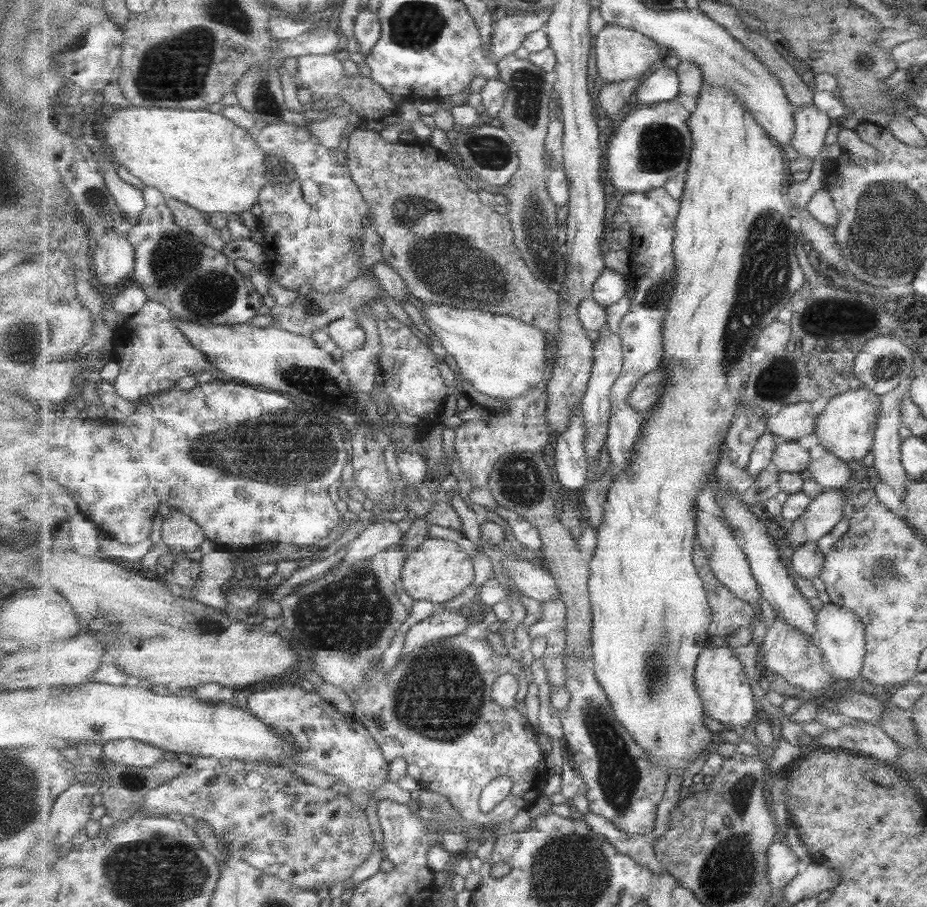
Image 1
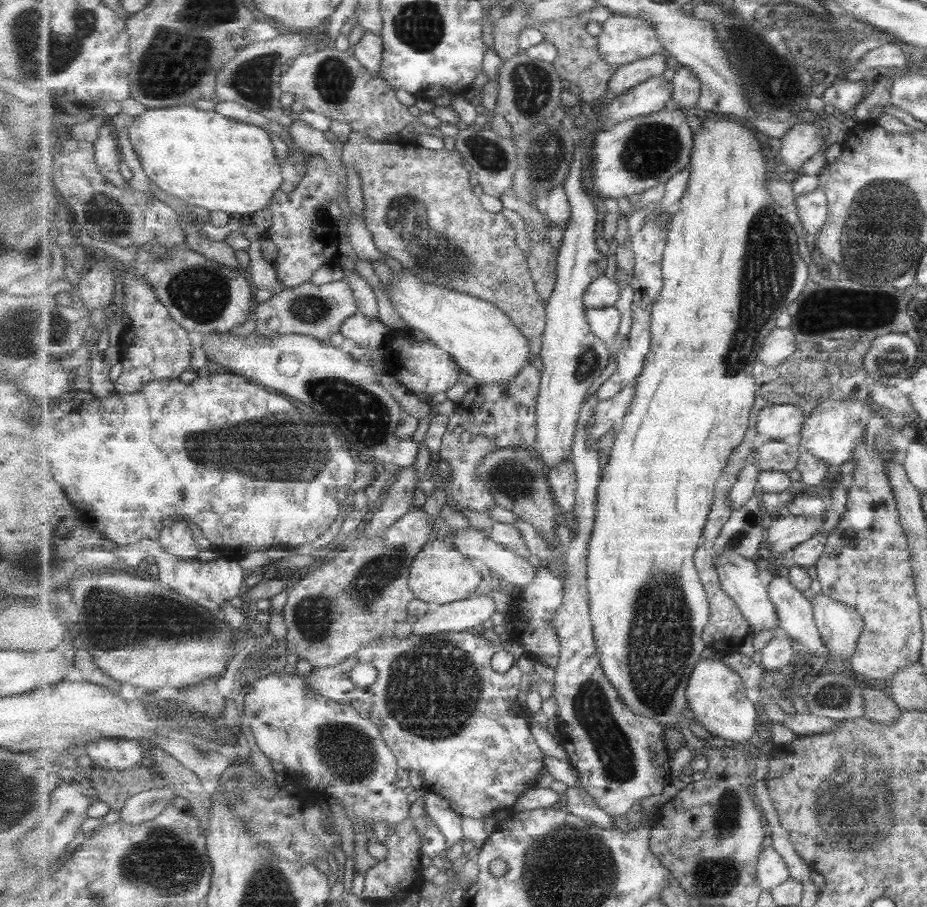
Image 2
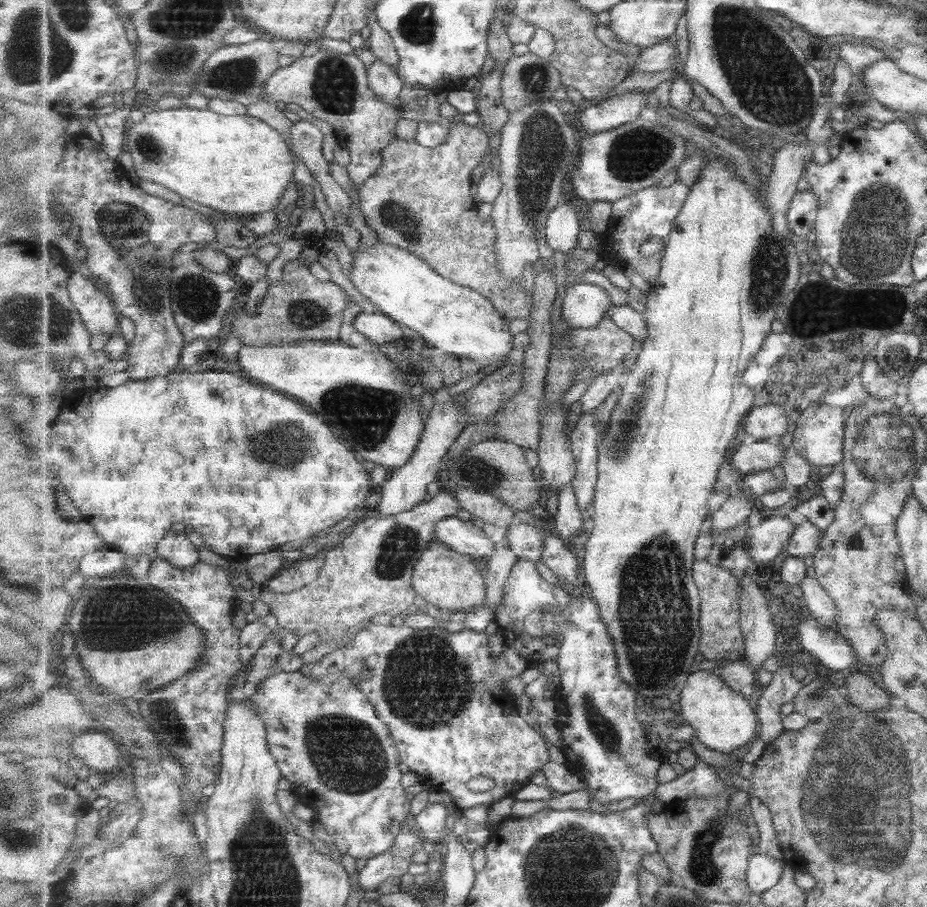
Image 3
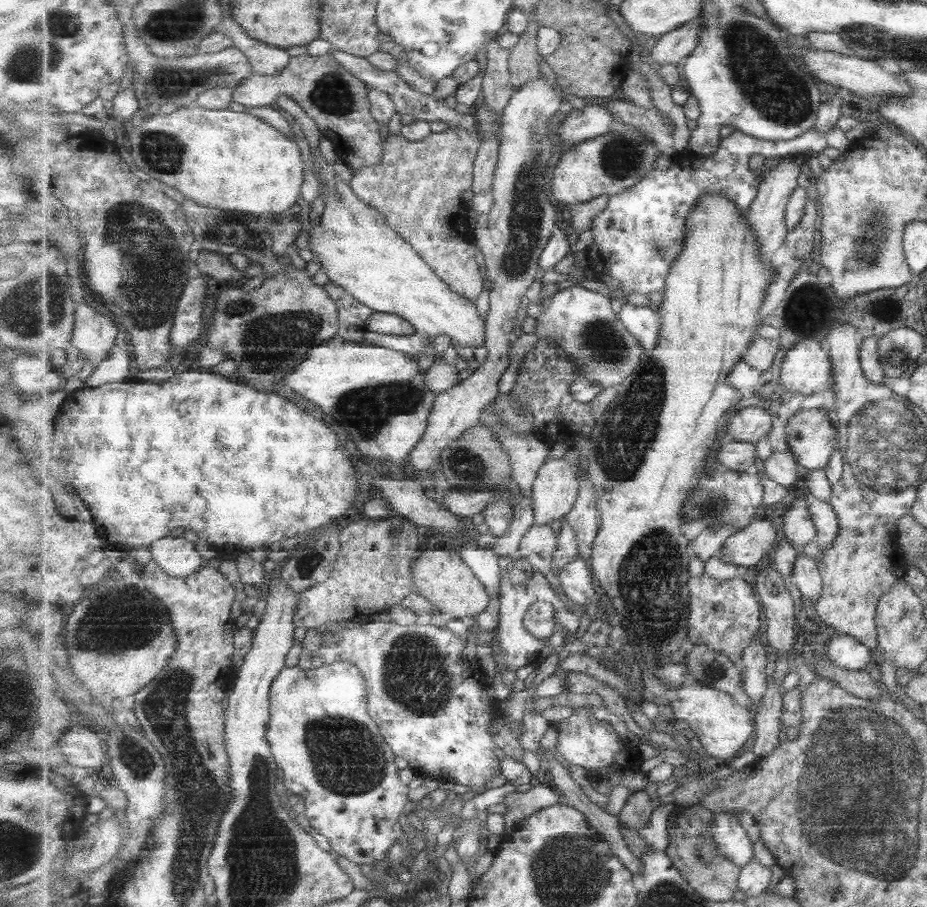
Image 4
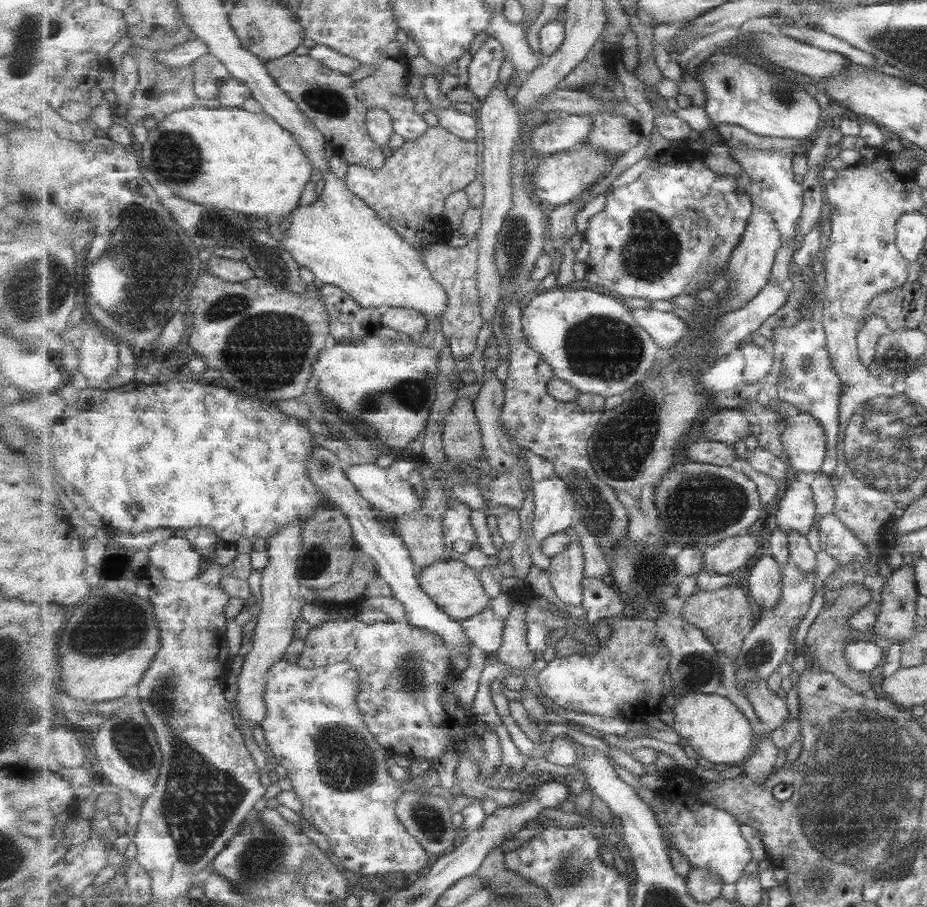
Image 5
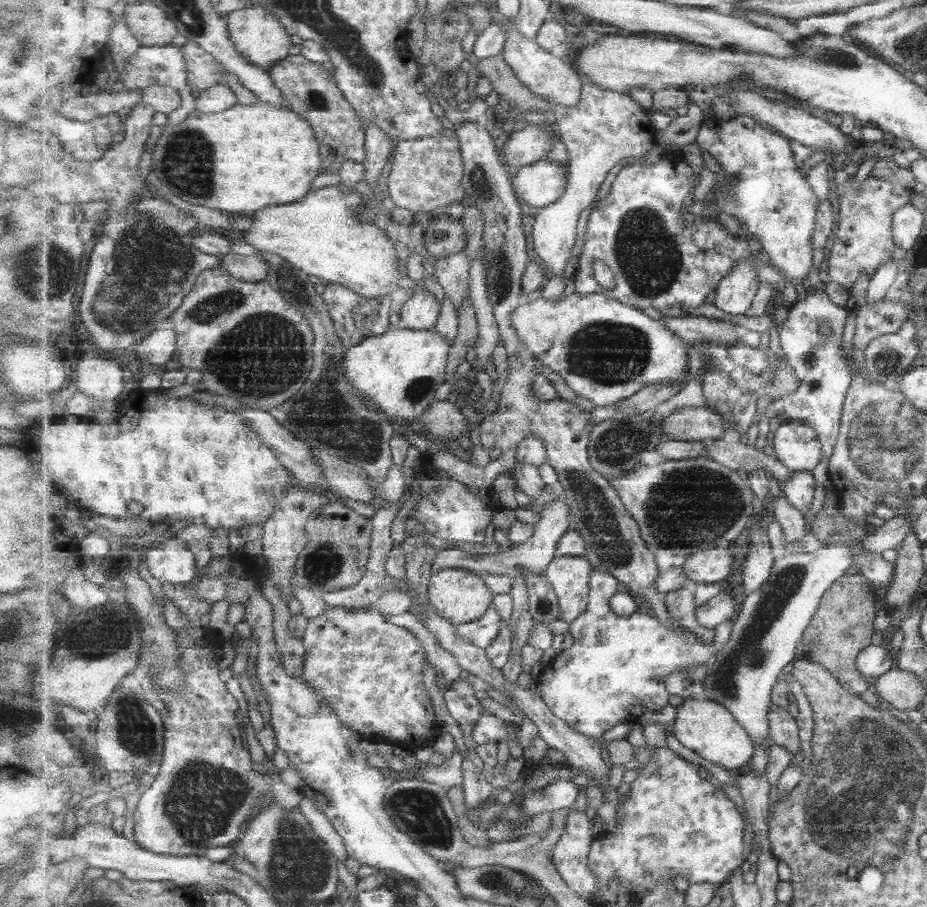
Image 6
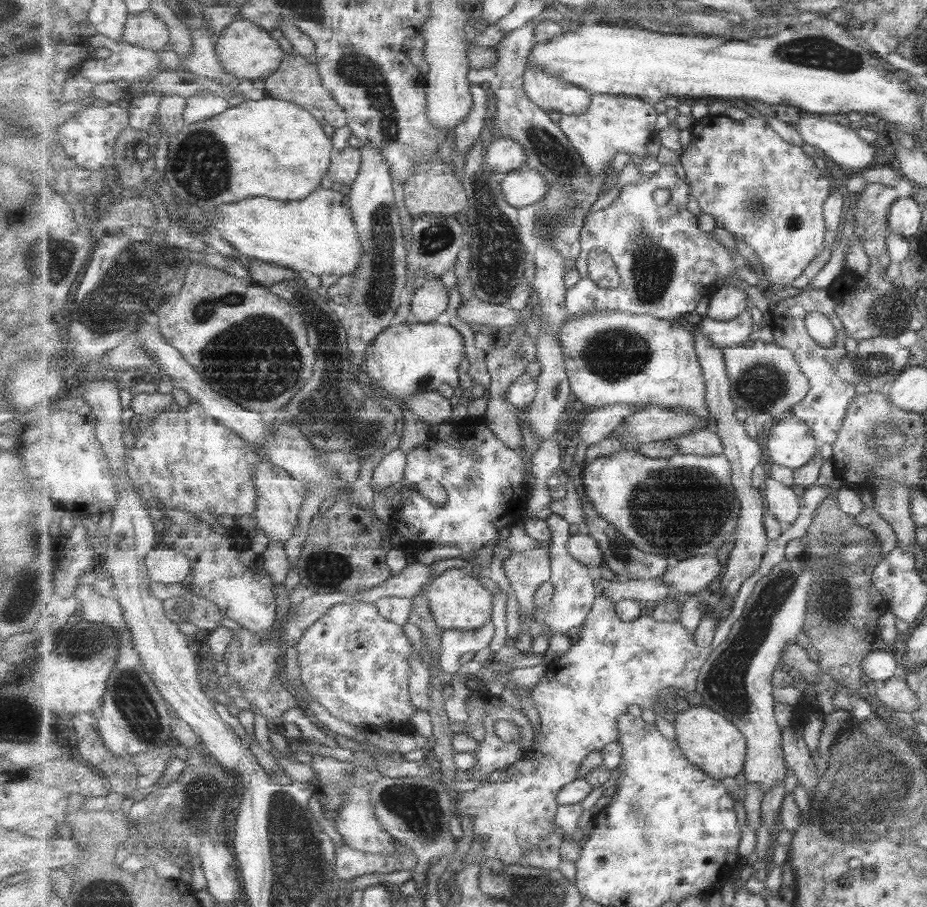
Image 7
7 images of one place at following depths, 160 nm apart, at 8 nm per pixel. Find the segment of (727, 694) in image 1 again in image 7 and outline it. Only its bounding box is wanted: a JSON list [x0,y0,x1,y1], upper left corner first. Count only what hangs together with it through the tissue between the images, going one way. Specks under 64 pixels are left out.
[672,705,748,781]

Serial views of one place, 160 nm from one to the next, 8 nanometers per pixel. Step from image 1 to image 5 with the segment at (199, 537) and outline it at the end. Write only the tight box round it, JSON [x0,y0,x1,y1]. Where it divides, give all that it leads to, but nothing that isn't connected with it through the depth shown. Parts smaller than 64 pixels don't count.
[147,537,208,582]

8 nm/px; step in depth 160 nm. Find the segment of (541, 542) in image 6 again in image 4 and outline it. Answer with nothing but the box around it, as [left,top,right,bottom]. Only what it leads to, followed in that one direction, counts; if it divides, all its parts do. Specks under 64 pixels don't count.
[533,457,580,524]

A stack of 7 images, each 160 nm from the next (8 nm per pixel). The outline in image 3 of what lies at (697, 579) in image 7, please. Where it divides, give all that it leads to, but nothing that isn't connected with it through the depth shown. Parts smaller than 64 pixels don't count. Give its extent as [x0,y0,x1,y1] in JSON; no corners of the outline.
[746,515,797,562]

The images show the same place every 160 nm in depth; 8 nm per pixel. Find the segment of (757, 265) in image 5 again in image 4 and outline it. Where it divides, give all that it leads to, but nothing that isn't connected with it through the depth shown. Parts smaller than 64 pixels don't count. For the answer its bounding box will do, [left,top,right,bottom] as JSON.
[747,156,801,265]

